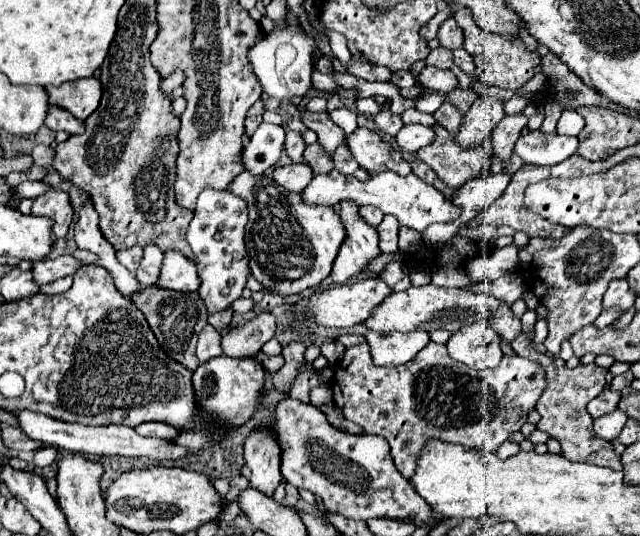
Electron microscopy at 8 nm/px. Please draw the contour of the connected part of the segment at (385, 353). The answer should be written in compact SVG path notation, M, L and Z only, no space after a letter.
M300 317L308 327L318 336L336 339L340 335L363 335L367 343L371 345L371 357L377 365L383 367L395 367L411 361L427 343L429 333L427 331L413 331L413 333L377 333L373 329L355 325L351 328L324 328L316 324L312 319Z

